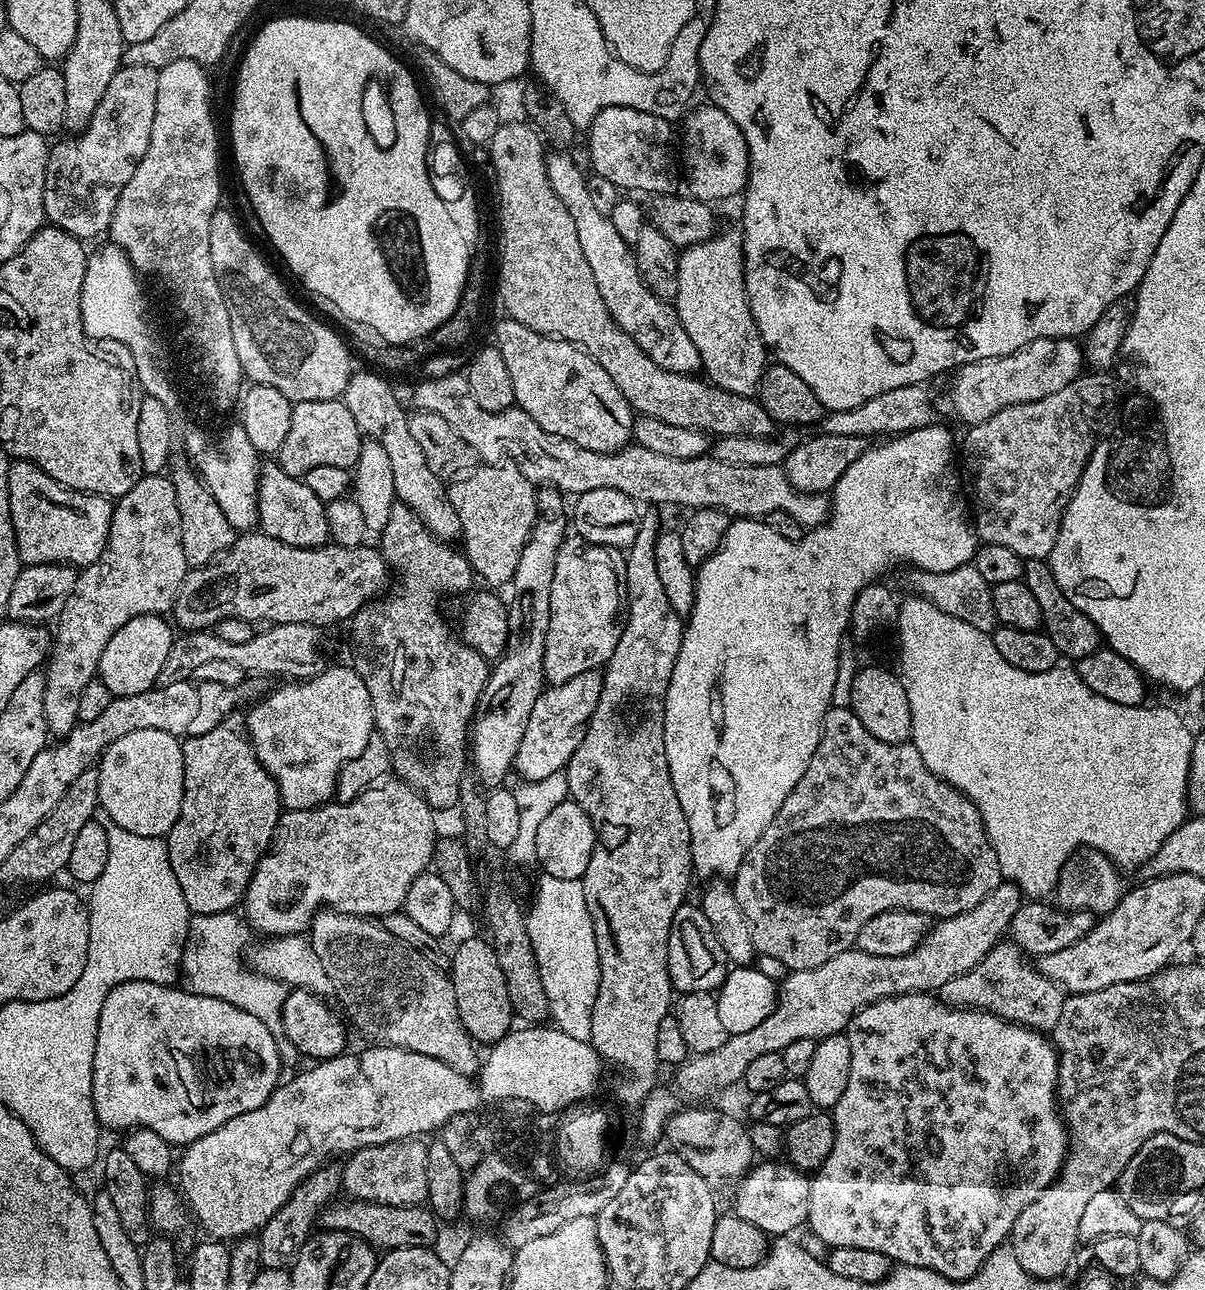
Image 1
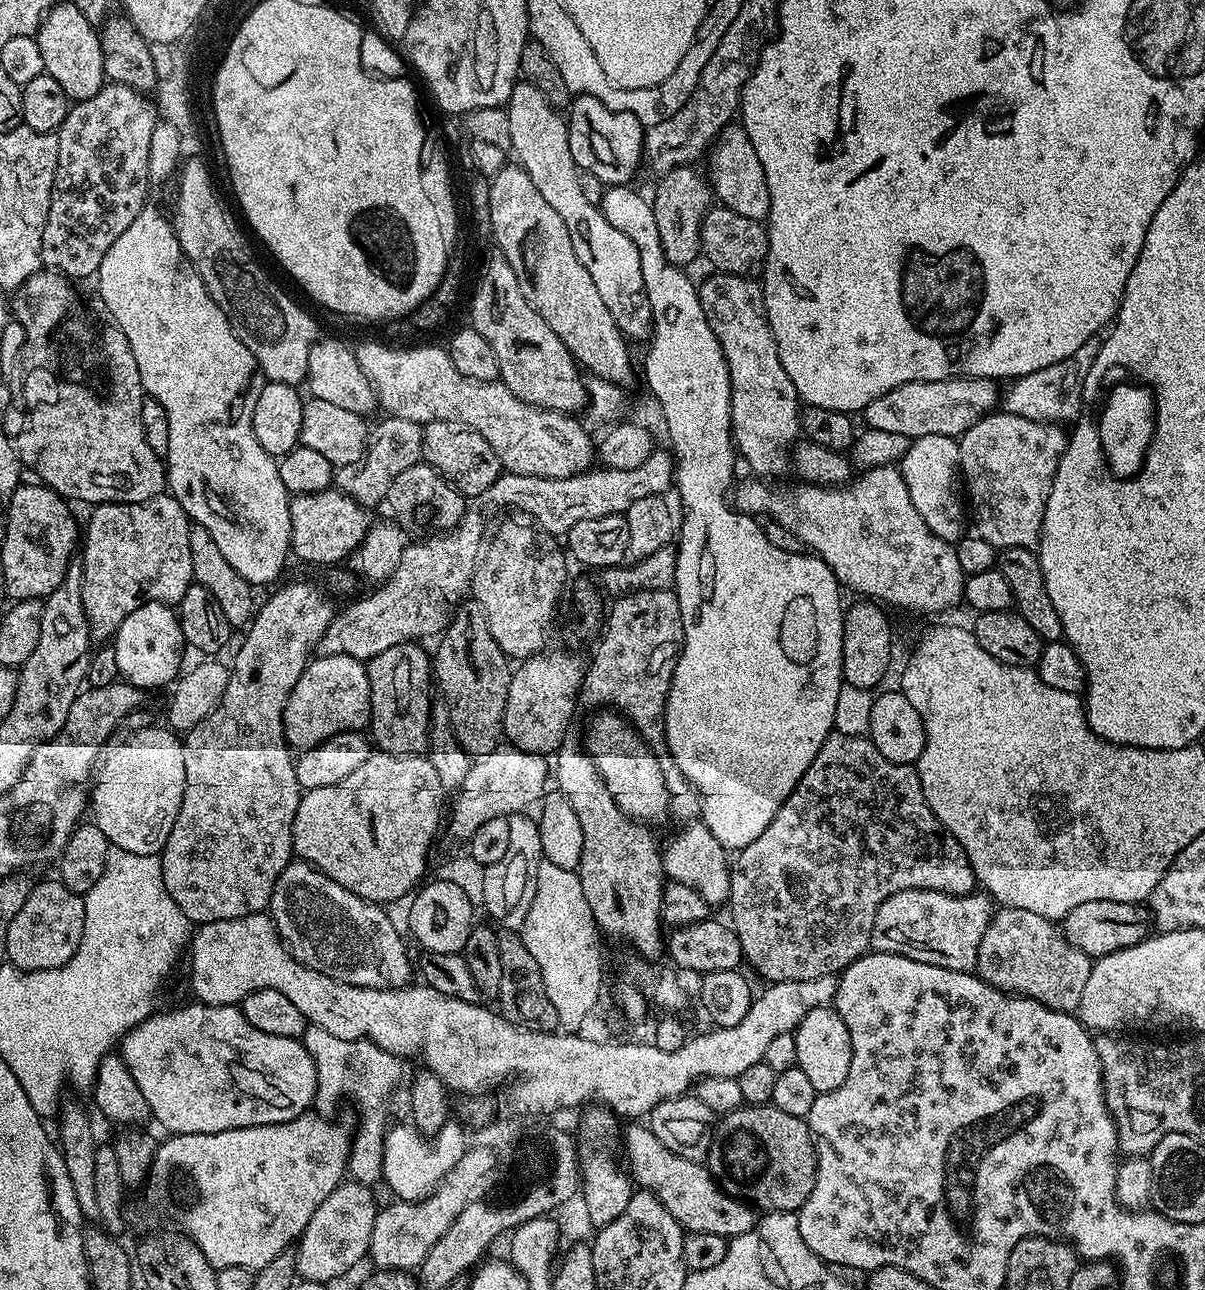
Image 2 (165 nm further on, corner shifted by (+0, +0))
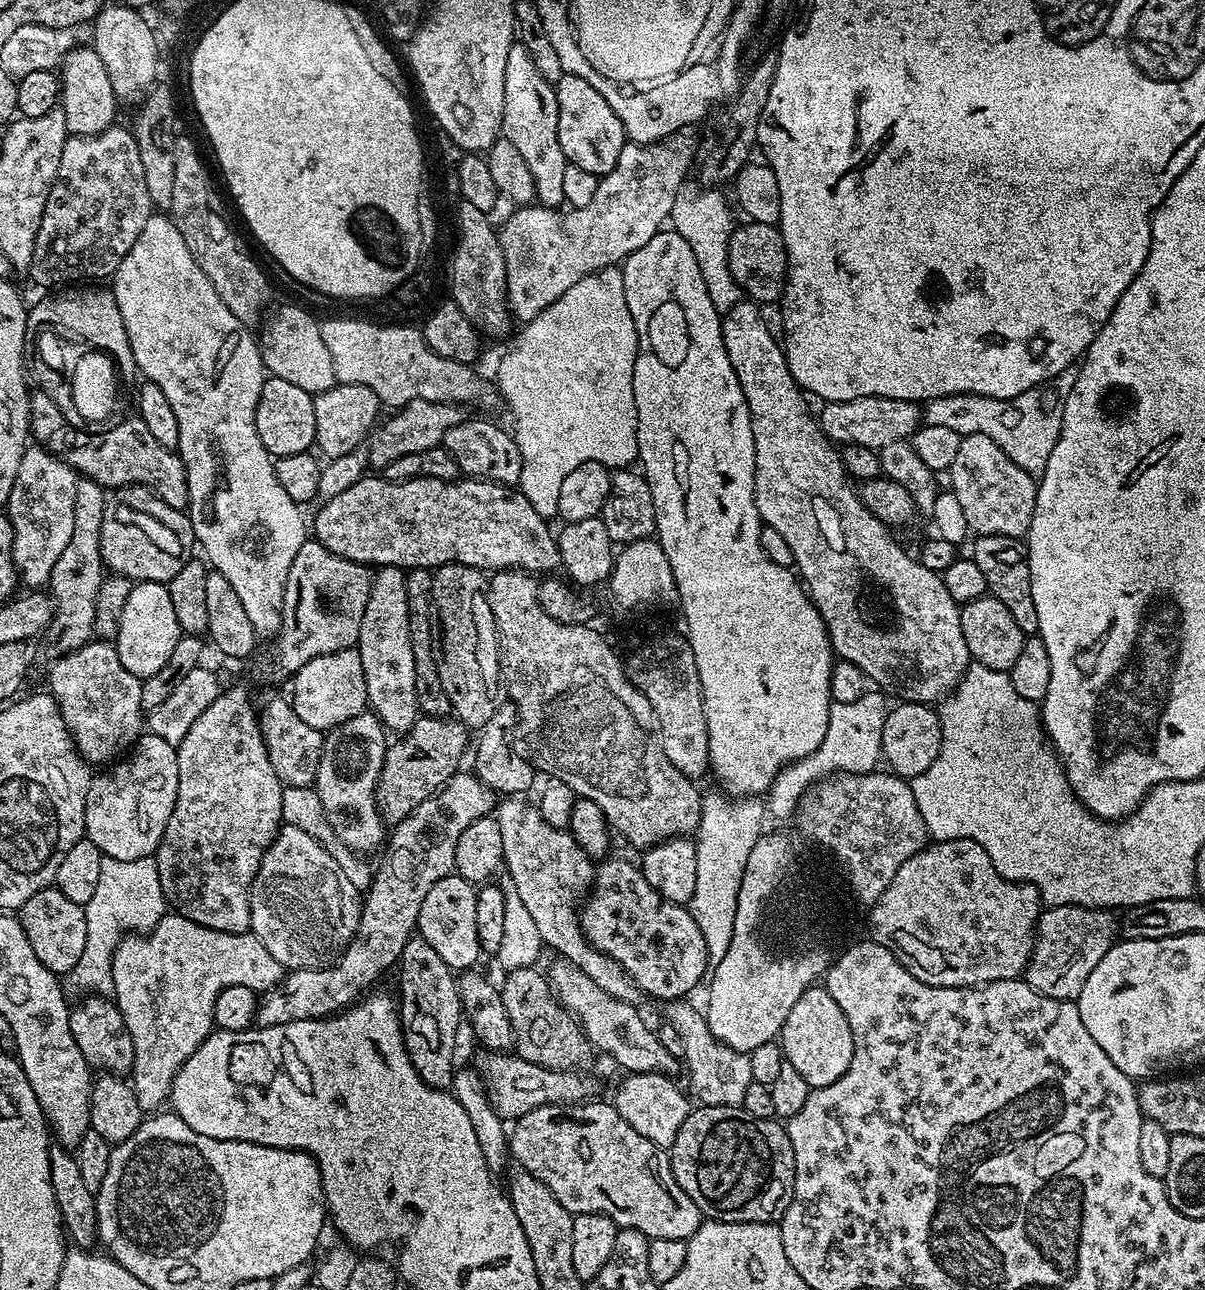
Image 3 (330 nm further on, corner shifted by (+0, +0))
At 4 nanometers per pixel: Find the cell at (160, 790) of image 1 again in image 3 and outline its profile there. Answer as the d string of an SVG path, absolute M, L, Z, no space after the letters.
M151 734L141 735L134 747L123 758L117 759L107 770L93 775L92 785L86 794L86 814L84 815L84 835L109 860L144 860L155 853L166 822L174 810L178 794L178 754L176 745Z

